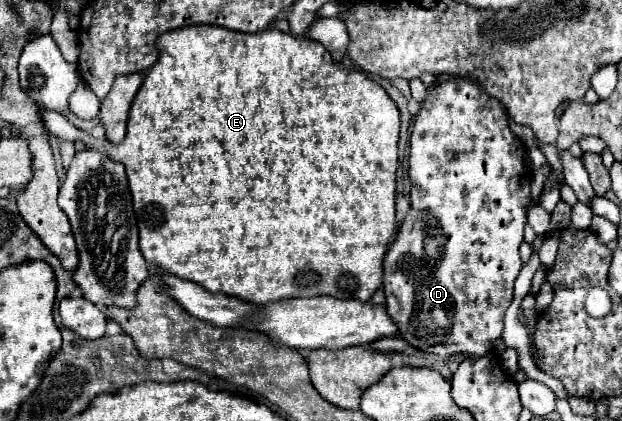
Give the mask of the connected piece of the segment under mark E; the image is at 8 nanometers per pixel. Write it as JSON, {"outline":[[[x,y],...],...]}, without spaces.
{"outline":[[[192,25],[162,33],[156,39],[156,51],[158,61],[148,69],[130,107],[126,139],[120,145],[114,145],[112,149],[109,149],[105,138],[97,139],[86,131],[76,129],[66,119],[66,115],[40,109],[50,135],[62,141],[82,141],[86,147],[126,165],[126,177],[140,229],[140,251],[144,259],[150,265],[156,263],[154,267],[158,267],[162,273],[172,273],[180,279],[198,283],[210,293],[226,293],[230,297],[240,297],[256,305],[318,295],[368,301],[374,291],[382,285],[382,257],[386,253],[388,243],[392,241],[392,235],[398,229],[394,217],[394,199],[400,113],[388,93],[358,69],[352,69],[350,77],[350,71],[340,63],[334,63],[330,53],[318,41],[282,33],[278,29],[266,29],[260,33],[240,33],[216,25]]]}

